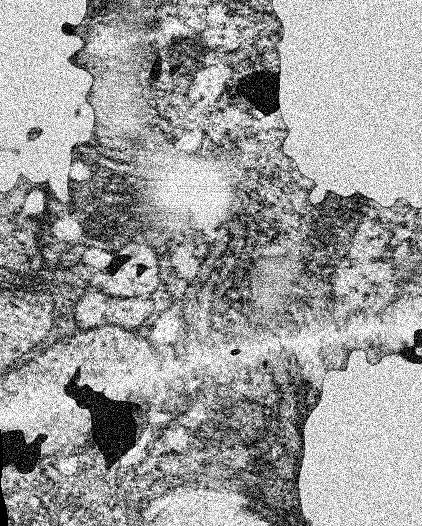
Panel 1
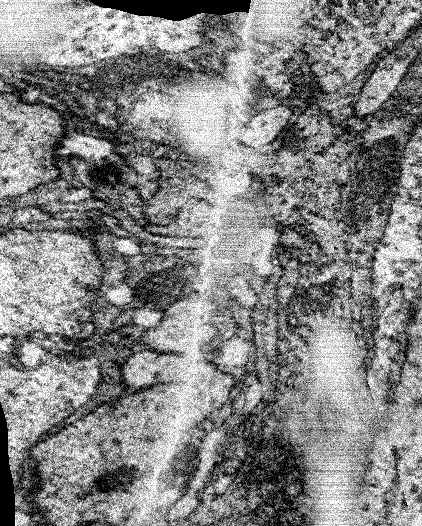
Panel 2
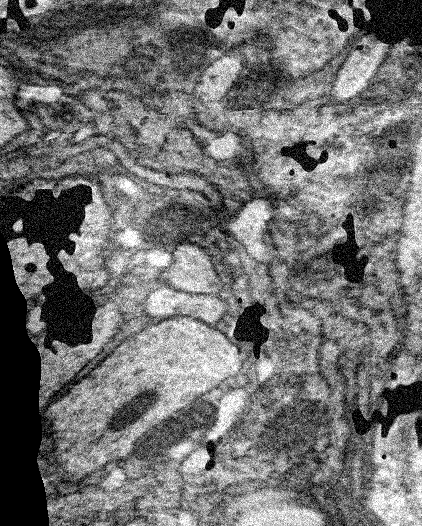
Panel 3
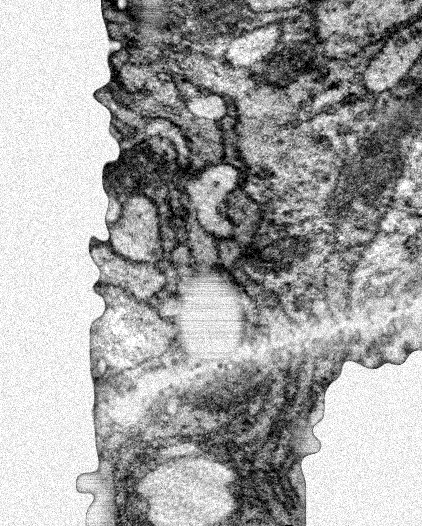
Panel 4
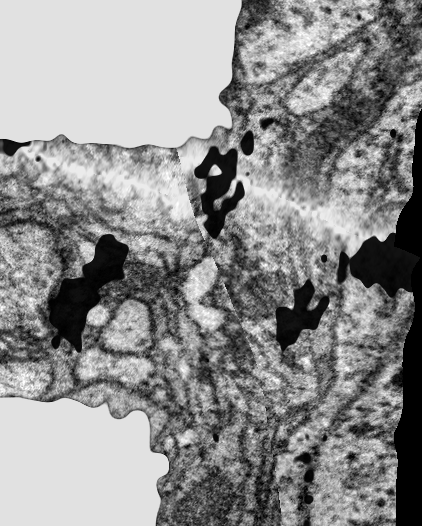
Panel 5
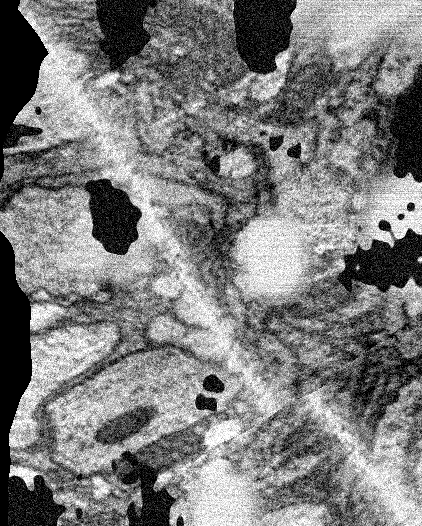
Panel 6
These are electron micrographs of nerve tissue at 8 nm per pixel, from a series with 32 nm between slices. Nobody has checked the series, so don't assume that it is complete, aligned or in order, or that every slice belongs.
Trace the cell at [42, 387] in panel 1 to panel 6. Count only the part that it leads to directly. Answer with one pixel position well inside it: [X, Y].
[144, 397]

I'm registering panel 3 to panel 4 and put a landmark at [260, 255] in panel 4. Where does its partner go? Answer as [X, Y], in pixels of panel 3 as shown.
[310, 269]

